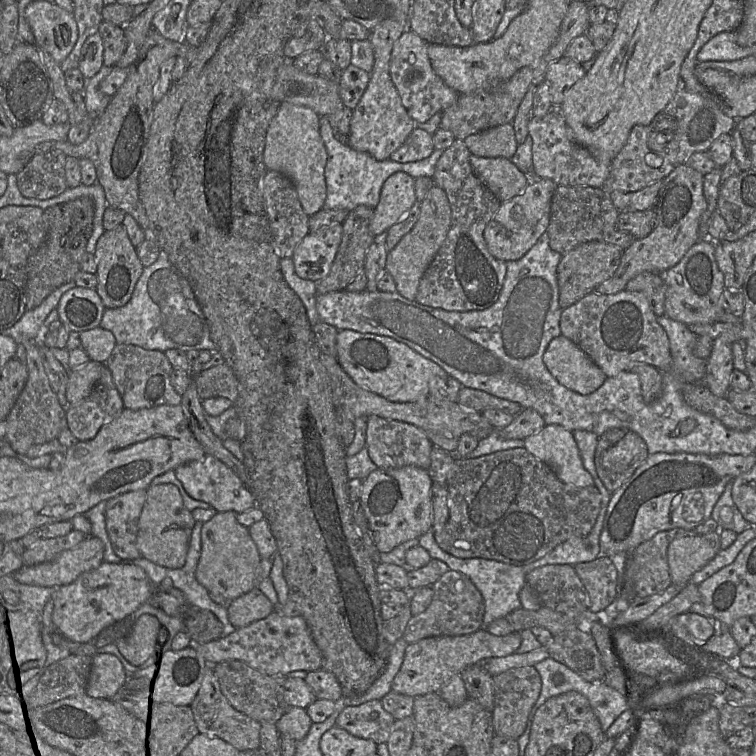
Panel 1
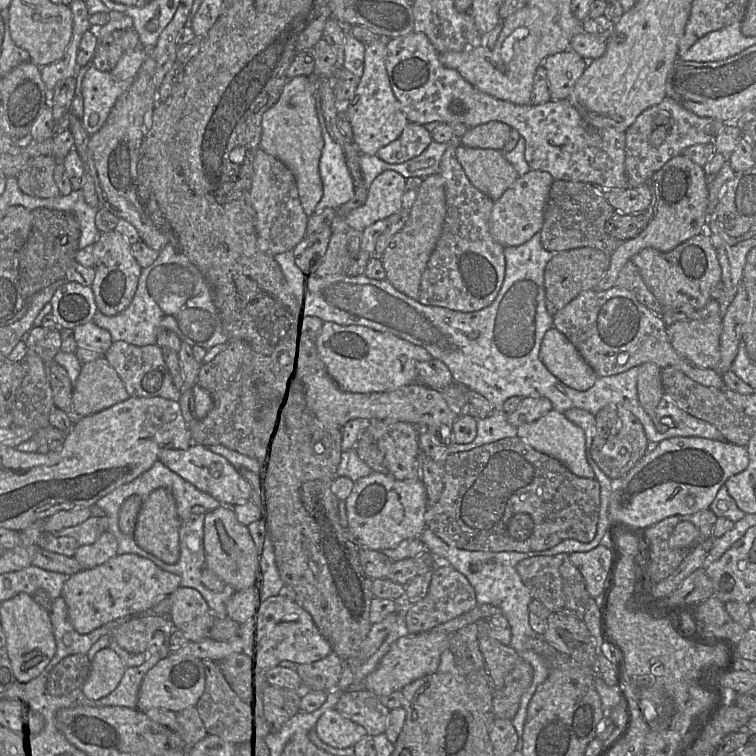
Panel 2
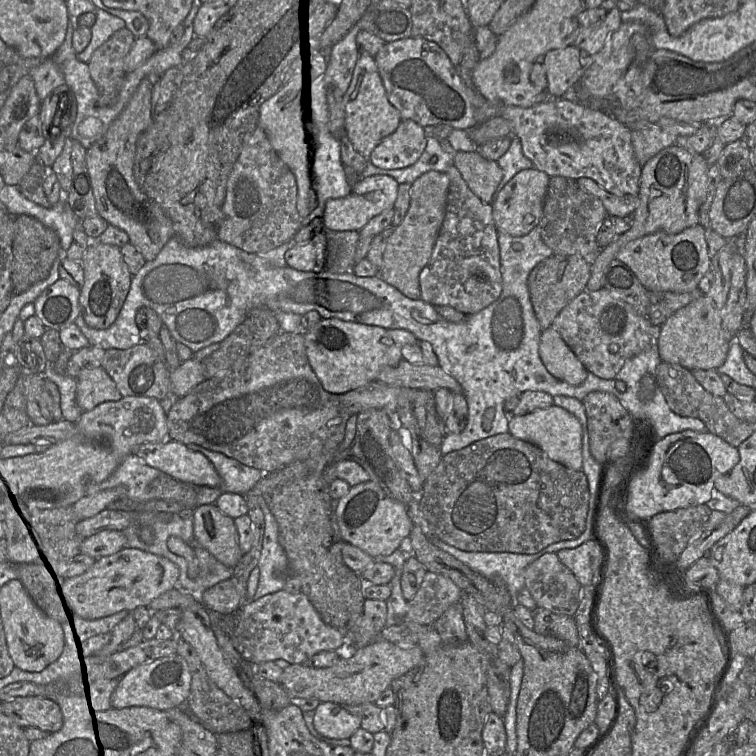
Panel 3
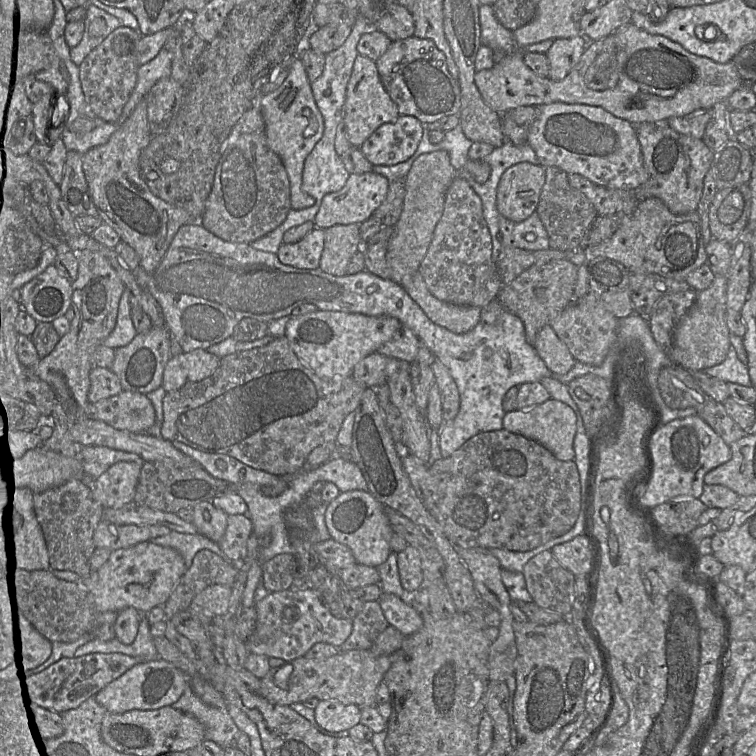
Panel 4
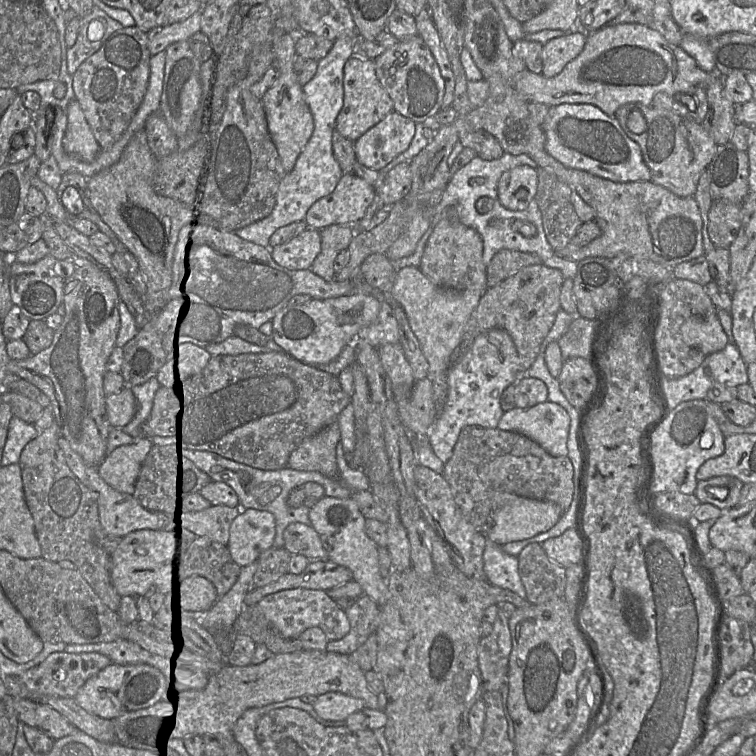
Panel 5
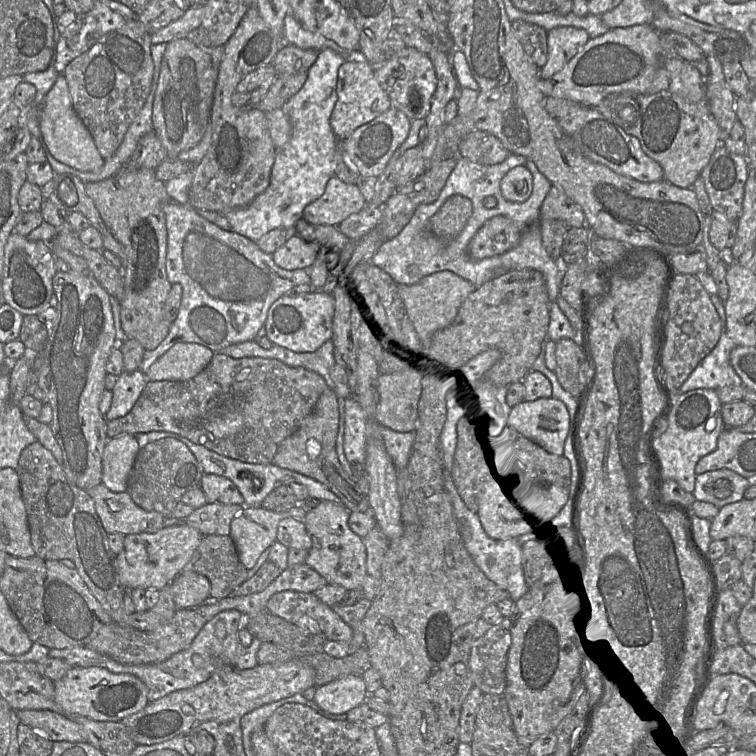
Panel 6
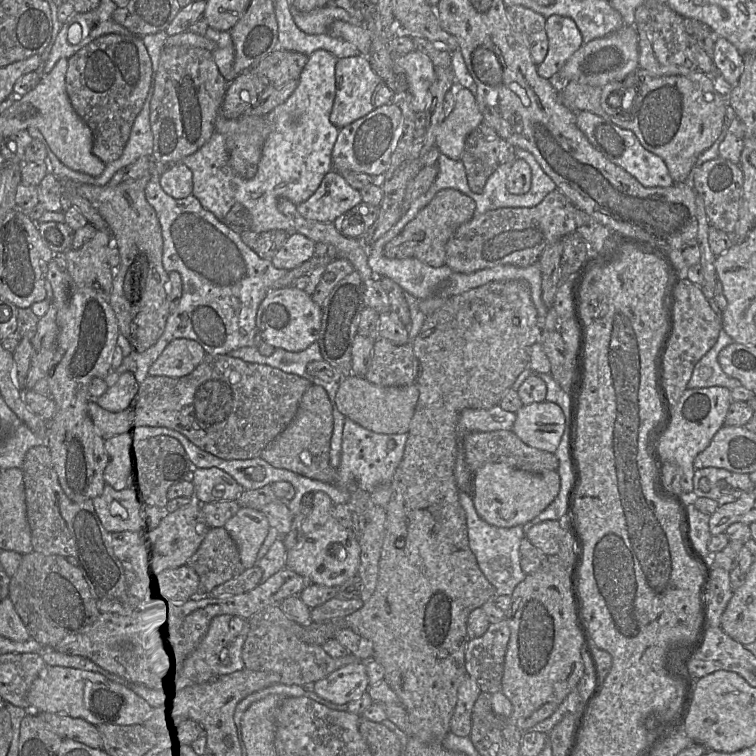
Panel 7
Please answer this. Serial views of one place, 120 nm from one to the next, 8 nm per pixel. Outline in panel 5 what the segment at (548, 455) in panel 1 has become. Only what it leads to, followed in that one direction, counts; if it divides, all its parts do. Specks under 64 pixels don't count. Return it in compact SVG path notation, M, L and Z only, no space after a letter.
M545 401L529 408L518 408L503 413L499 429L522 434L553 457L567 456L570 417L557 403Z

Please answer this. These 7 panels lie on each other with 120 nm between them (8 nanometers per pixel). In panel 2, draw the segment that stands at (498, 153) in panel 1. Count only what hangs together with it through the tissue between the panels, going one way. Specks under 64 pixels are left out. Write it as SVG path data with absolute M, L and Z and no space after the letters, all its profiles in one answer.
M488 122L470 128L460 138L460 144L468 148L501 151L510 138L511 129L509 125L503 122Z

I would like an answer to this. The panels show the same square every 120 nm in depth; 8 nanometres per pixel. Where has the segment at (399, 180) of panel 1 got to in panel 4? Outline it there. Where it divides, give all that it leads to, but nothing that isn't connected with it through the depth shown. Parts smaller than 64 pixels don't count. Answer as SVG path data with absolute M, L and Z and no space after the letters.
M375 172L350 174L346 184L337 192L324 196L313 222L316 228L328 229L334 225L361 224L368 220L373 212L387 197L390 181Z

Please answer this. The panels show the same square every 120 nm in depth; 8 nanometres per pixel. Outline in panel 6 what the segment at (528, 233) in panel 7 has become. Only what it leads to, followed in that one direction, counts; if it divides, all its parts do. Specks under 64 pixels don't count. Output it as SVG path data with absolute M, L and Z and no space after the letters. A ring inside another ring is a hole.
M552 185L541 208L540 219L563 221L569 228L580 228L586 225L583 210L564 191ZM505 216L487 220L469 242L467 253L476 260L503 254L520 241L521 229Z

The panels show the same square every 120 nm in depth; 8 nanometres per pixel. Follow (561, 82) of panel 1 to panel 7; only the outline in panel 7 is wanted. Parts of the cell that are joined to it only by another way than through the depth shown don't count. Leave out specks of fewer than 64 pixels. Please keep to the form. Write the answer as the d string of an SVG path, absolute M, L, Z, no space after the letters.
M552 15L546 19L548 53L544 61L537 66L538 74L552 79L583 45L582 34L576 23L569 17Z

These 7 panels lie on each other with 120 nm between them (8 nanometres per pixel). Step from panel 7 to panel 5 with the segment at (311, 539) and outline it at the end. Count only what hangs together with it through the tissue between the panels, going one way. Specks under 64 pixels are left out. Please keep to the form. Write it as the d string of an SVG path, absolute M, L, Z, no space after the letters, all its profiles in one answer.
M324 497L309 512L310 523L328 553L328 561L349 569L353 581L357 582L364 595L368 595L381 607L389 598L387 583L383 580L378 563L378 545L369 538L365 530L366 518L353 498Z

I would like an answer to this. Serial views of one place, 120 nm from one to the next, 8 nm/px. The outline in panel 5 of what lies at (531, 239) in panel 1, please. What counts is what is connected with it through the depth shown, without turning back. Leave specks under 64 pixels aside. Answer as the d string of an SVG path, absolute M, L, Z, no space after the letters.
M527 165L517 166L504 172L498 181L498 198L509 210L525 210L535 198L538 173Z

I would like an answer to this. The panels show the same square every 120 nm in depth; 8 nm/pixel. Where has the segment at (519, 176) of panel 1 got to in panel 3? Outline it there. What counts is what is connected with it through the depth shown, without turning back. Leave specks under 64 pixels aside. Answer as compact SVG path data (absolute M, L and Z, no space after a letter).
M477 151L456 152L454 165L461 173L470 190L484 203L492 204L503 170L494 160L487 160Z

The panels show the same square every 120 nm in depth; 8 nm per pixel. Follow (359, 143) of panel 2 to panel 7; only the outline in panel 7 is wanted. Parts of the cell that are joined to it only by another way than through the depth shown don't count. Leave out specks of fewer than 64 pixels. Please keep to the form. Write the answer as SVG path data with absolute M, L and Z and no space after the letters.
M365 55L339 58L335 64L336 94L330 113L330 122L339 129L369 114L376 108L393 102L394 93L374 72Z

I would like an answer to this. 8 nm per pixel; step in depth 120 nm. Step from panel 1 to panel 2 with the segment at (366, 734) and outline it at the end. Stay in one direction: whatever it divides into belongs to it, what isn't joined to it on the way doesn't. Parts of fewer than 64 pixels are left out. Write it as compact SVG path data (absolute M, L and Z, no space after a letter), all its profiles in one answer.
M367 690L348 691L341 694L335 708L344 717L361 725L367 734L374 737L385 733L389 709L380 702L380 697Z

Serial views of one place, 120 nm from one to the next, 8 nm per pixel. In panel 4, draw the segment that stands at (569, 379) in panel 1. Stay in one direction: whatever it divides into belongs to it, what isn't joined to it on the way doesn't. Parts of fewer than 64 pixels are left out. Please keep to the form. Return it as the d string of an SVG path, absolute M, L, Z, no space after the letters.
M550 325L544 326L538 333L534 347L547 368L554 374L566 374L576 363L567 346Z

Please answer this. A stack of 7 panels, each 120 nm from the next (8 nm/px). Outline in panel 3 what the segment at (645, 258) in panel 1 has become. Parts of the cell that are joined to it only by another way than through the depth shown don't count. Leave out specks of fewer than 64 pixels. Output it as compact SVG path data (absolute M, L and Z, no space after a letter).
M676 144L664 148L642 165L637 194L639 204L632 214L631 228L601 248L596 255L589 257L592 267L586 290L596 291L603 288L605 269L628 242L655 232L678 234L699 224L699 210L707 195L709 167L702 154L690 152Z

